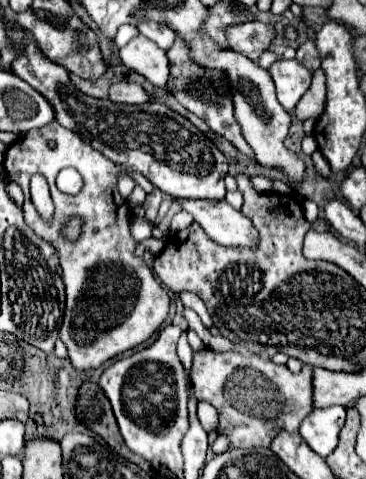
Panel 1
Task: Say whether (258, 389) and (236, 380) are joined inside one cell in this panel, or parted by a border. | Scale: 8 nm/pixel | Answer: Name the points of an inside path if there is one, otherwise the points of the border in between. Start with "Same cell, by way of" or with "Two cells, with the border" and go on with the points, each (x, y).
Same cell, by way of (247, 383)

